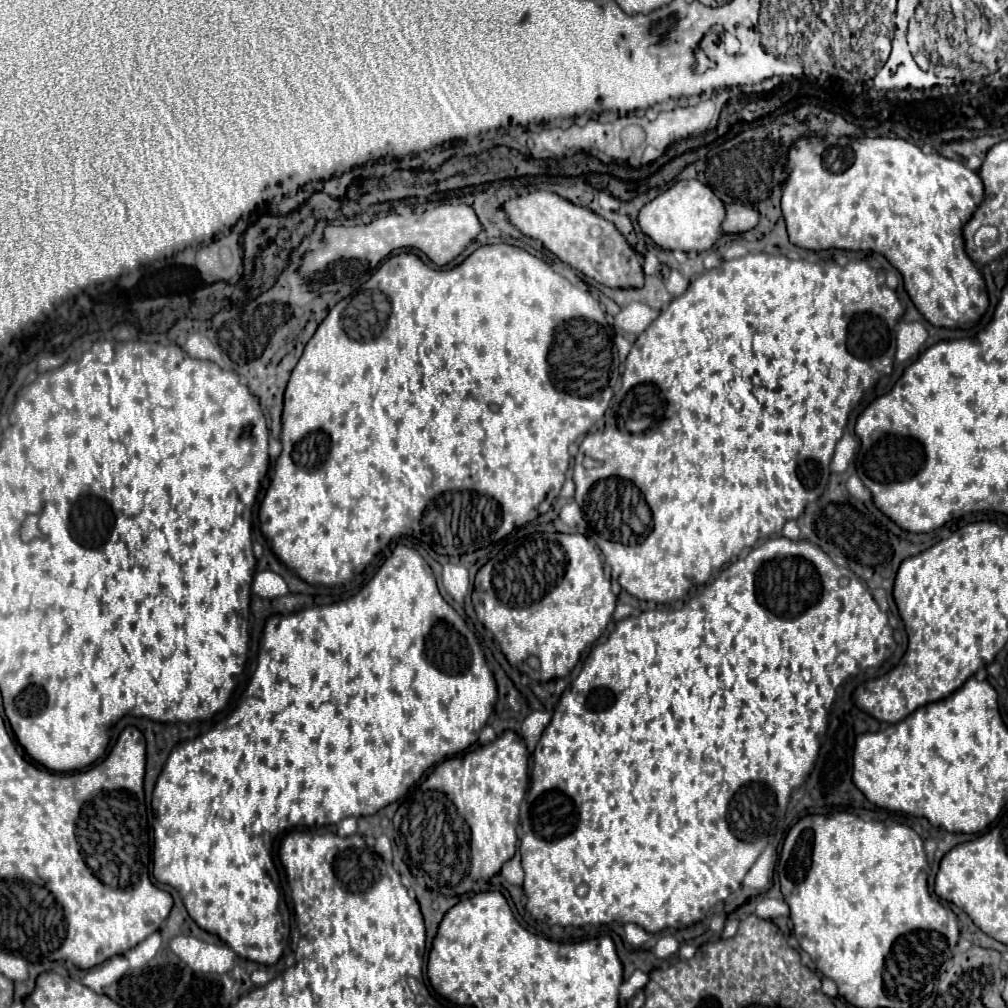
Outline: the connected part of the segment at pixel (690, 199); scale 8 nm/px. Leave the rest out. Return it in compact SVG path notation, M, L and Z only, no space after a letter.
M679 180L667 192L659 194L653 202L641 208L639 226L657 246L665 250L703 252L709 250L723 234L723 214L725 206L709 186L699 180Z

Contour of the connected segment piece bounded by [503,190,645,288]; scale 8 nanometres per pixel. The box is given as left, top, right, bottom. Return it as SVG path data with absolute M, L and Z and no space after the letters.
M537 190L527 196L519 196L505 202L503 210L507 218L511 220L511 224L517 226L525 236L539 240L561 262L597 280L599 284L609 288L641 288L643 286L645 276L637 260L637 252L627 244L623 234L611 222L597 216L589 208L575 206L553 192Z

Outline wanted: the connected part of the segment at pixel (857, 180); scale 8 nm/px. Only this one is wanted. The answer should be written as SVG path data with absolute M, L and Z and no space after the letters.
M809 138L809 140L797 140L795 146L789 152L789 180L783 188L783 198L781 198L781 210L787 222L787 232L789 240L801 248L807 250L829 250L829 248L841 248L841 250L871 250L877 254L883 254L903 276L905 290L909 292L913 304L917 310L933 324L939 328L971 328L975 326L981 316L987 312L989 306L989 296L987 296L987 286L981 276L981 272L975 268L971 258L965 252L965 242L963 242L963 226L969 222L973 212L979 208L979 202L983 202L983 182L977 172L969 170L961 160L947 160L939 156L937 152L923 154L915 144L909 144L907 140L901 138L839 138L839 142L827 142L821 138Z

